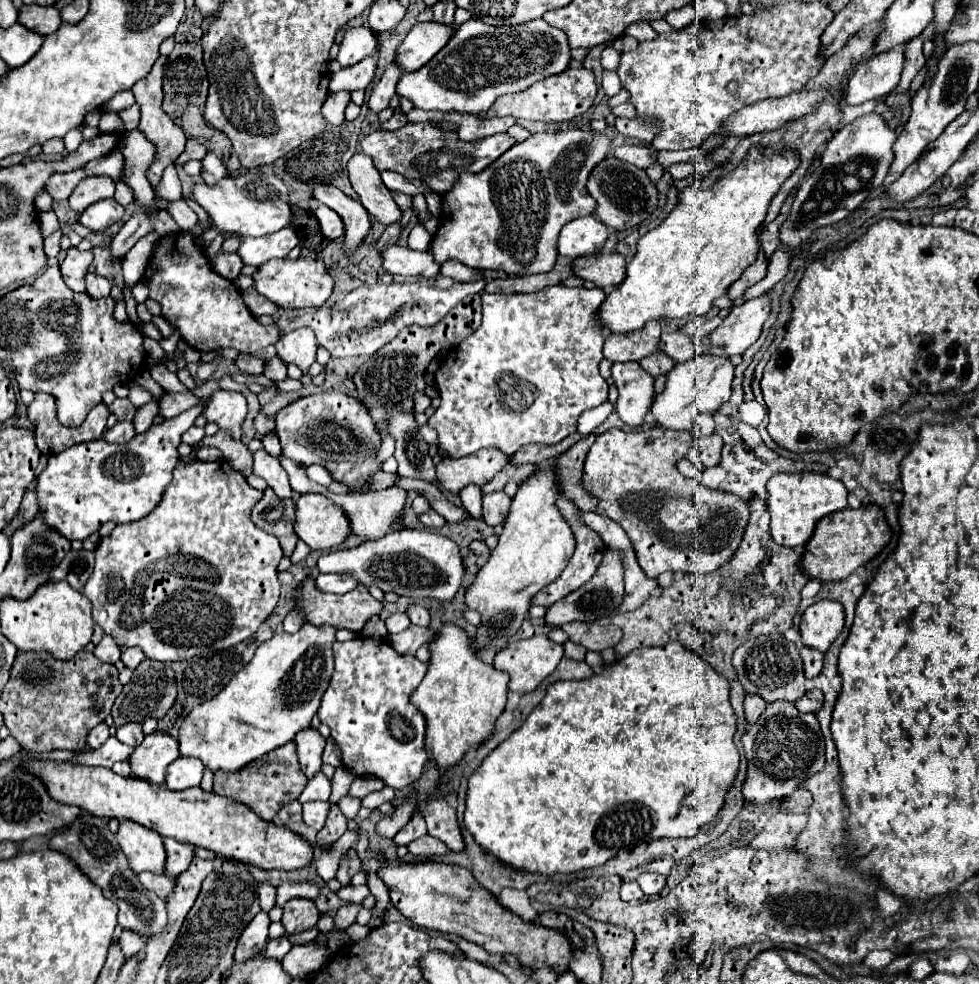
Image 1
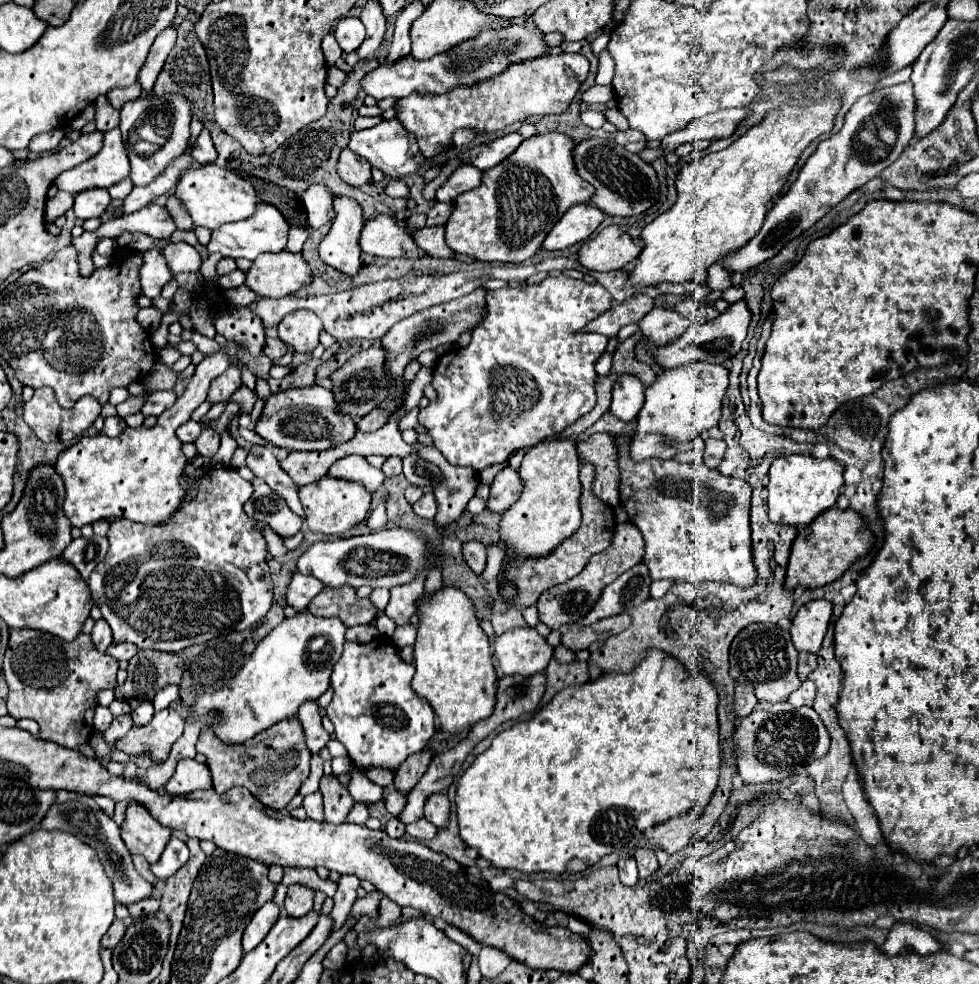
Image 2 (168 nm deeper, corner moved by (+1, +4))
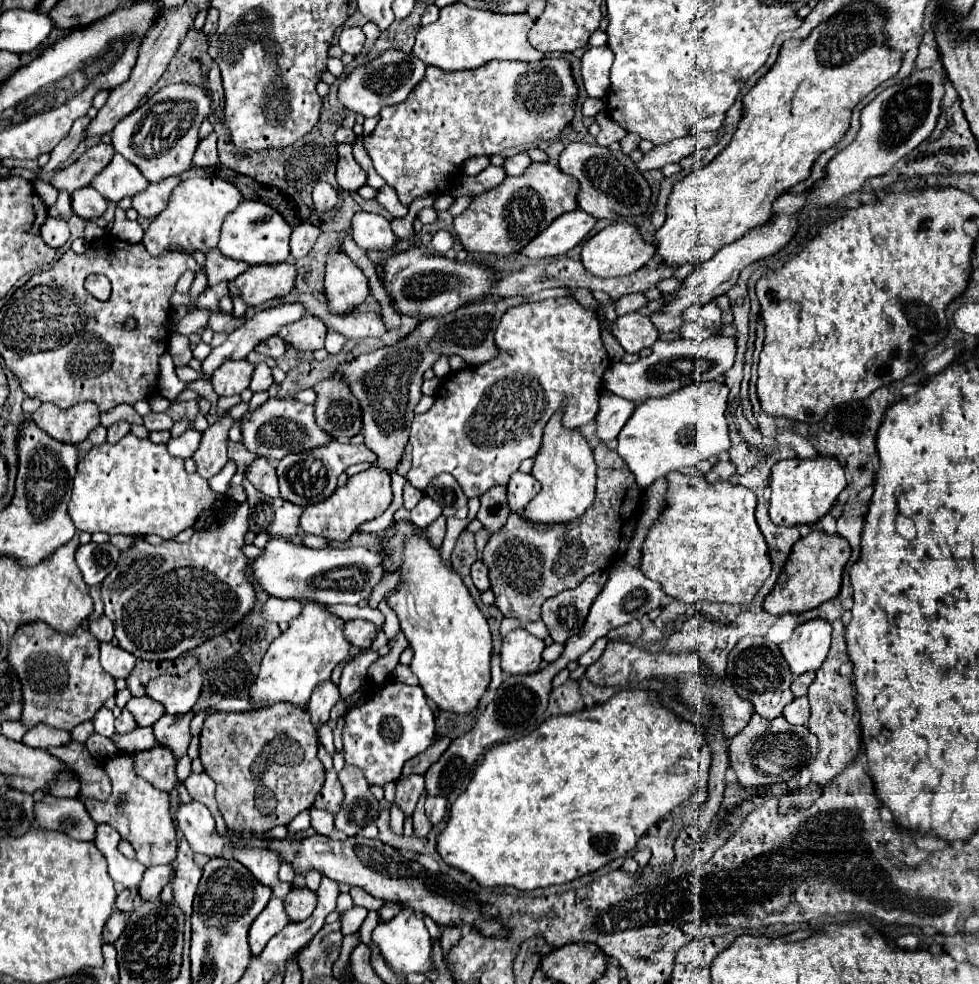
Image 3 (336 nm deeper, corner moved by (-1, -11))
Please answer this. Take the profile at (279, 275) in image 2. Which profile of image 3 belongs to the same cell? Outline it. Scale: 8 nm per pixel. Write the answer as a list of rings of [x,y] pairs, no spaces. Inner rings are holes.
[[[292,263],[256,265],[230,281],[230,295],[240,295],[246,305],[262,305],[266,301],[288,295],[296,285],[296,267]]]

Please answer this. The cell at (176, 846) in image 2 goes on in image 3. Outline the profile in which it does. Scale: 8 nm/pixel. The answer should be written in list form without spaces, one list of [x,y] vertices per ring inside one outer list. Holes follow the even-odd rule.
[[[160,865],[160,867],[146,869],[142,883],[140,883],[140,897],[144,901],[156,899],[160,891],[164,889],[164,885],[170,881],[170,877],[172,877],[172,865]]]

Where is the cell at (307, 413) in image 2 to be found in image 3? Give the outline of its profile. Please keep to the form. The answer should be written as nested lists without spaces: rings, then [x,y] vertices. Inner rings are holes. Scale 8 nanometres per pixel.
[[[268,399],[254,413],[246,413],[242,417],[242,441],[254,455],[280,461],[284,455],[292,455],[296,451],[322,447],[324,443],[330,443],[332,437],[316,425],[314,405],[304,405],[296,399]]]

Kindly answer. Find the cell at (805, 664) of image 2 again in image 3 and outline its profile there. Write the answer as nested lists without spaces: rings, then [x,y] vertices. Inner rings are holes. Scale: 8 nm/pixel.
[[[808,671],[808,673],[804,673],[804,675],[798,675],[798,677],[792,681],[792,693],[794,693],[796,697],[806,695],[812,679],[814,679],[814,673],[812,673],[812,671]]]

